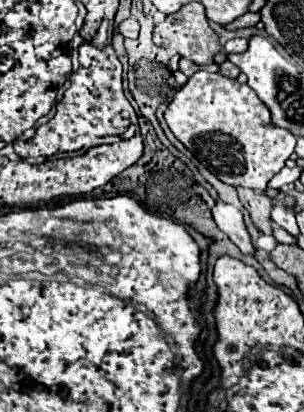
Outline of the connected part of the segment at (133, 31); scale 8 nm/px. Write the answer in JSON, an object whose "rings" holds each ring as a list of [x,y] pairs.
{"rings":[[[128,17],[128,19],[124,19],[122,23],[120,23],[120,27],[118,27],[118,31],[124,35],[124,37],[130,37],[130,39],[136,39],[136,35],[138,35],[138,21],[134,19],[134,17]]]}

